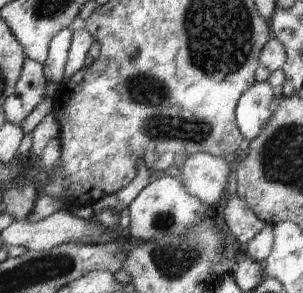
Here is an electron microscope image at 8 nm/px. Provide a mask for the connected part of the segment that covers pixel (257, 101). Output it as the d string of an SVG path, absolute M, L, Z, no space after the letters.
M255 81L250 88L246 89L246 92L242 93L235 110L235 121L245 142L250 142L260 134L260 129L268 122L269 116L271 115L270 104L274 100L274 91L268 81Z

